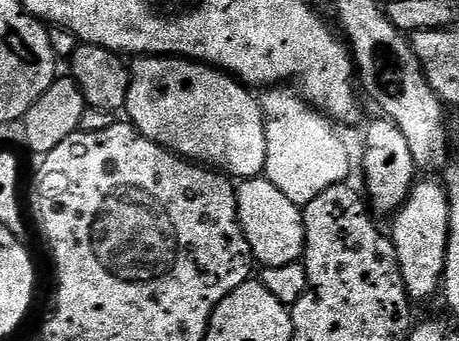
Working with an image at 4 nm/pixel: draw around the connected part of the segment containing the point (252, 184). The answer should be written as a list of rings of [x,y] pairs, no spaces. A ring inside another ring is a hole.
[[[264,176],[245,179],[237,187],[238,222],[242,225],[244,236],[250,245],[251,255],[262,261],[263,267],[283,266],[299,261],[306,248],[306,229],[302,219],[302,210],[276,184]]]

